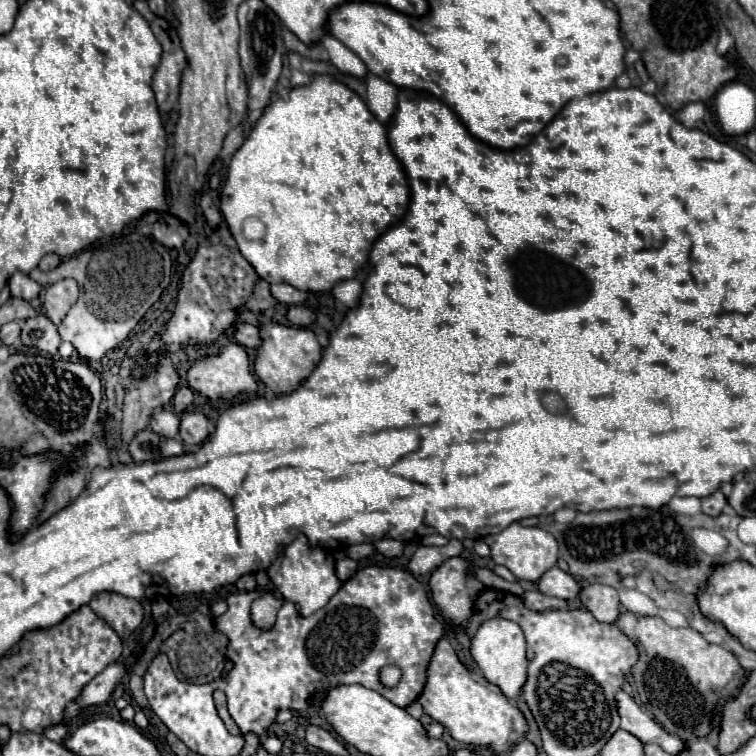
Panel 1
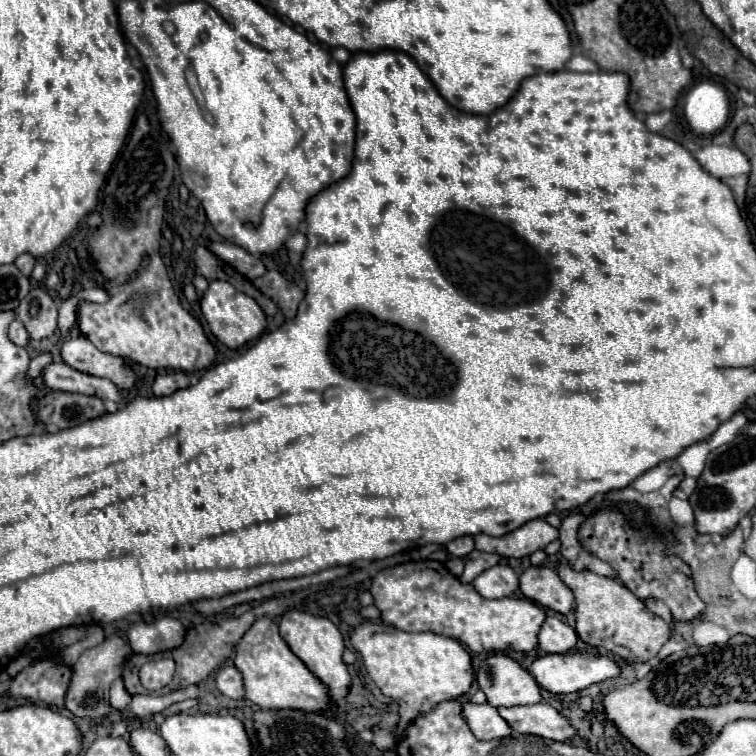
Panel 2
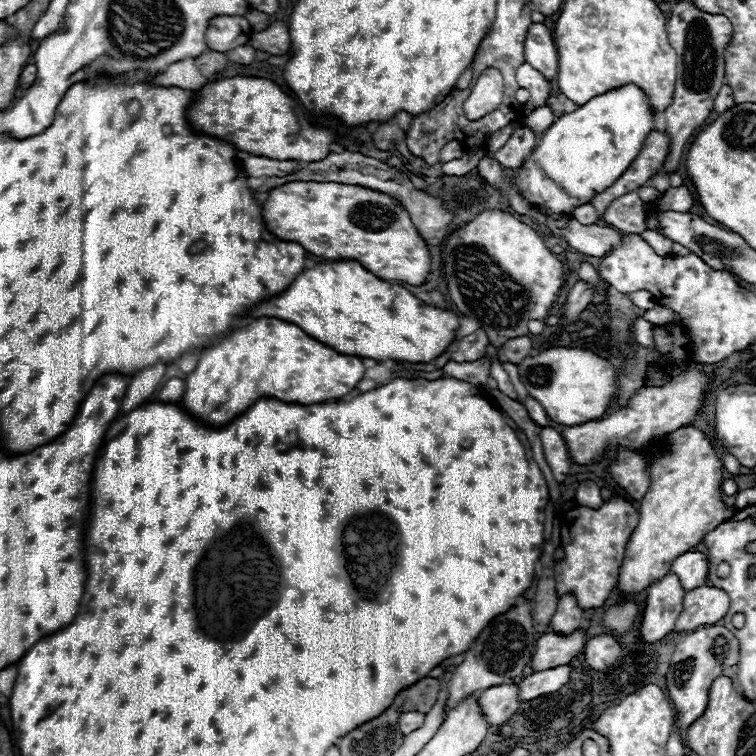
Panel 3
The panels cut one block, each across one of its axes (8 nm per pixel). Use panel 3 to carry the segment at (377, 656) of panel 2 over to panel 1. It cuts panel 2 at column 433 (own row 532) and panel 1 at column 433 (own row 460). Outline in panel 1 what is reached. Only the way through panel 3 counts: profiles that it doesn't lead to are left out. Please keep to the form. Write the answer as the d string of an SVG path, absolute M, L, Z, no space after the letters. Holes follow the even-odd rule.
M446 638L436 644L418 702L434 722L440 722L450 730L454 740L468 746L490 746L496 754L502 754L508 752L518 738L526 736L526 720L516 704L510 702L502 690L490 684L484 676L464 668Z

